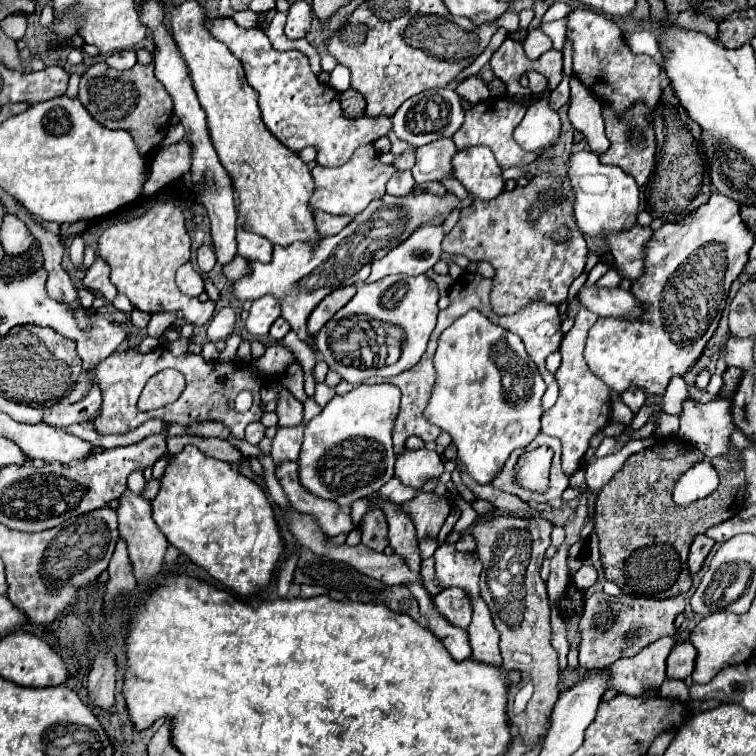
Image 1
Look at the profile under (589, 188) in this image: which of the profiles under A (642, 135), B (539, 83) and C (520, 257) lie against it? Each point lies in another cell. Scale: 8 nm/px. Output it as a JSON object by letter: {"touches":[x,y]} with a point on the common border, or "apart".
{"A":{"touches":[620,170]},"B":"apart","C":{"touches":[572,205]}}

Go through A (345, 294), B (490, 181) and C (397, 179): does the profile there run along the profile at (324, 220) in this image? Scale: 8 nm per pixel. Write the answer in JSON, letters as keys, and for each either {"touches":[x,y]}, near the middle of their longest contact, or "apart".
{"A":"apart","B":"apart","C":"apart"}

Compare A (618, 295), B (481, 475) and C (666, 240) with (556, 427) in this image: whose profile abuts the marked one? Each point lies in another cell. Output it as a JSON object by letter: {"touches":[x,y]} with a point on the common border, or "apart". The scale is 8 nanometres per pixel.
{"A":{"touches":[590,310]},"B":{"touches":[540,421]},"C":{"touches":[586,363]}}

